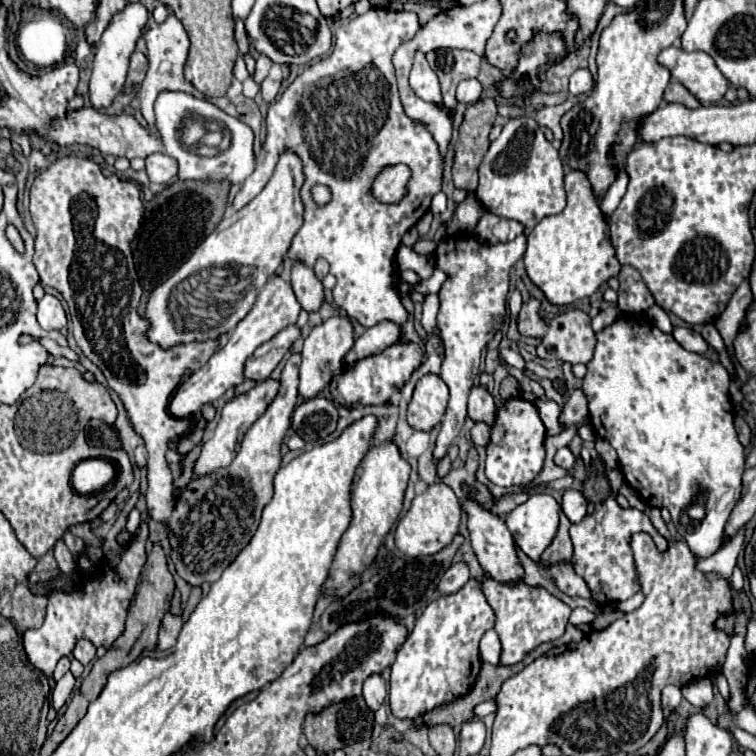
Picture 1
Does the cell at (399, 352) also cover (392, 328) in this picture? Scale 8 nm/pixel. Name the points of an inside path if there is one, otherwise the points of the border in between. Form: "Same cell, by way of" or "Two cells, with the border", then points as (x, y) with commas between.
Two cells, with the border (345, 368), (350, 368), (354, 363), (370, 357), (370, 355), (382, 353), (384, 349), (391, 347), (400, 340)

